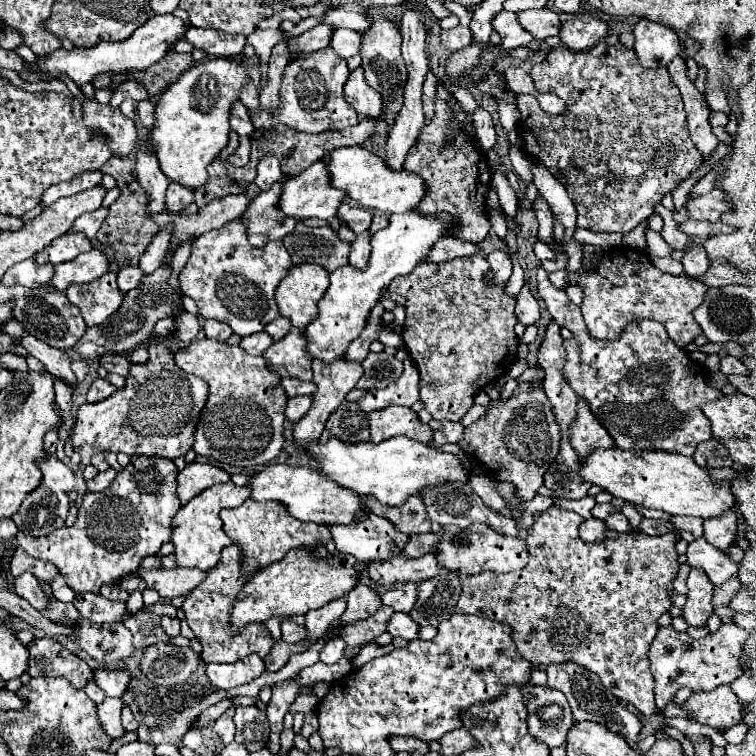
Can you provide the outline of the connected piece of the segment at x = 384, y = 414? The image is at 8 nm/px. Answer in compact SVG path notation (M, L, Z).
M390 405L386 409L370 413L370 441L372 443L380 443L396 435L410 437L414 441L420 441L422 445L432 443L430 425L424 425L410 407Z

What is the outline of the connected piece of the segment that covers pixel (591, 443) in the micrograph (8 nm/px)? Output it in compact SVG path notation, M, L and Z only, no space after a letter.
M578 401L578 419L572 425L572 447L580 457L592 453L592 449L614 449L610 433L598 423L584 401Z

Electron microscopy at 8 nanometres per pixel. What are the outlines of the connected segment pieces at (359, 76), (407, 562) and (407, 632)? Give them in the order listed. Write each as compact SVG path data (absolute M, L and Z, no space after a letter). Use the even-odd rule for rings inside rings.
M358 67L356 71L350 73L350 77L344 85L344 97L356 109L358 115L376 119L382 113L382 97L380 97L380 93L376 93L376 89L372 89L366 83L362 67Z
M426 553L418 559L396 557L384 563L370 563L370 577L374 585L392 585L396 581L420 583L430 577L436 577L438 573L442 573L442 569L440 565L436 565L436 553Z
M394 613L392 619L388 621L388 629L386 629L392 637L404 637L406 641L416 639L420 627L416 627L416 621L412 621L412 617L408 617L408 613Z

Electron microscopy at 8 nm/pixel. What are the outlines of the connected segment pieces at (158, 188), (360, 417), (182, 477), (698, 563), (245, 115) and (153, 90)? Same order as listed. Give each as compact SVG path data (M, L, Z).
M144 139L138 143L134 171L136 171L138 183L148 193L148 201L150 201L148 213L162 213L164 193L170 181L164 177L164 173L160 173L160 165L156 165L156 157L152 157L152 153L148 153L146 149L148 149L148 141Z
M344 399L336 413L332 413L332 417L326 421L320 441L326 441L326 437L332 435L350 443L368 441L368 413L364 413L358 403Z
M192 461L188 463L180 473L178 473L178 497L184 503L188 503L192 497L202 493L214 483L226 483L230 481L230 473L224 469L212 465L212 463L198 463Z
M696 537L686 551L688 563L692 567L700 567L706 571L708 579L720 587L722 583L730 581L732 577L738 575L738 563L730 559L728 553L720 553L714 545L704 541L704 537Z
M238 103L238 105L232 109L230 127L232 127L232 131L234 131L238 137L250 137L250 135L256 131L256 127L254 127L254 123L252 123L252 119L250 119L250 113L248 113L248 109L246 109L242 103Z
M170 51L162 61L158 61L156 65L150 65L146 71L140 73L132 73L128 71L130 79L138 81L144 85L144 89L148 91L150 99L160 97L168 85L172 85L188 67L192 65L192 55L190 53L178 53L178 51Z

